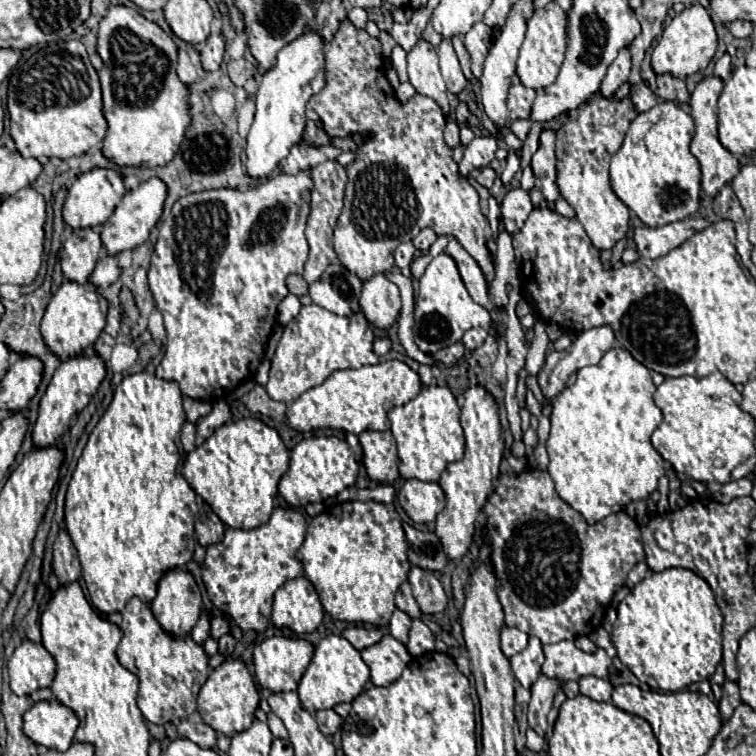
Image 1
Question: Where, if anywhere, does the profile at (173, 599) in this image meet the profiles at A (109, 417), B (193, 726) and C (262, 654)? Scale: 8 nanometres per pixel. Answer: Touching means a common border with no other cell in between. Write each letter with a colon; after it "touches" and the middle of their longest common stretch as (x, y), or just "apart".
A: touches (160, 578)
B: apart
C: apart

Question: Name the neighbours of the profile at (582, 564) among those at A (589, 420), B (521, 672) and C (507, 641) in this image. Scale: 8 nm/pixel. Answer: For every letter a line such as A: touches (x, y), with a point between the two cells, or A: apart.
A: touches (575, 508)
B: touches (537, 638)
C: touches (518, 628)

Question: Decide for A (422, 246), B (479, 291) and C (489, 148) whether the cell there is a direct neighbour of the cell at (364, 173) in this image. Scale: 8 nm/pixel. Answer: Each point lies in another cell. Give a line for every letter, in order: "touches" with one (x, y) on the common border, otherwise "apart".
A: touches (422, 229)
B: touches (472, 258)
C: touches (459, 172)

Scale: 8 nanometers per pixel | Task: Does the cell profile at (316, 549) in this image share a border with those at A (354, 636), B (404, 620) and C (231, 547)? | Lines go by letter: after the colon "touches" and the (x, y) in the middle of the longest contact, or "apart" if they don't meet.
A: touches (370, 625)
B: touches (391, 616)
C: touches (301, 546)

